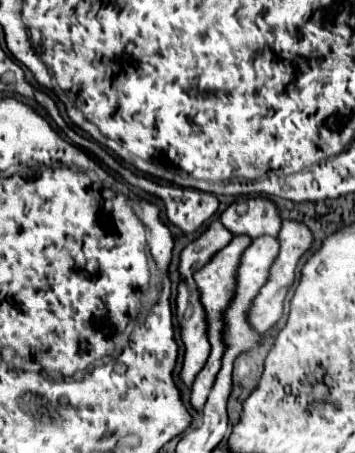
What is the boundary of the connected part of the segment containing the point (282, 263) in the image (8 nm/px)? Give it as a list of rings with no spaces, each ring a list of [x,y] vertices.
[[[284,221],[282,229],[278,233],[278,243],[280,243],[280,251],[276,261],[270,267],[270,275],[268,281],[264,283],[264,287],[258,291],[256,299],[252,301],[252,307],[248,311],[248,323],[256,333],[266,333],[268,329],[272,329],[272,325],[282,317],[282,303],[284,297],[288,293],[288,287],[294,283],[294,271],[298,265],[298,259],[308,251],[310,243],[312,243],[312,233],[306,225],[298,223],[298,221]]]

